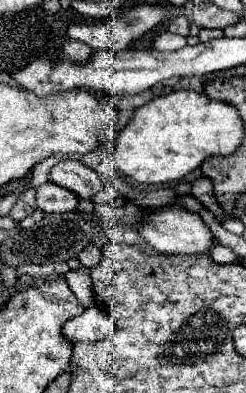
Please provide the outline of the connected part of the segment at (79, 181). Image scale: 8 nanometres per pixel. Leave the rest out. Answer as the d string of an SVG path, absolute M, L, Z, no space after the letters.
M66 159L66 161L60 161L58 165L54 165L48 177L54 185L60 185L60 187L76 193L76 197L80 197L80 199L92 199L104 187L104 183L100 181L100 177L94 169L82 165L80 161L74 161L74 159Z

